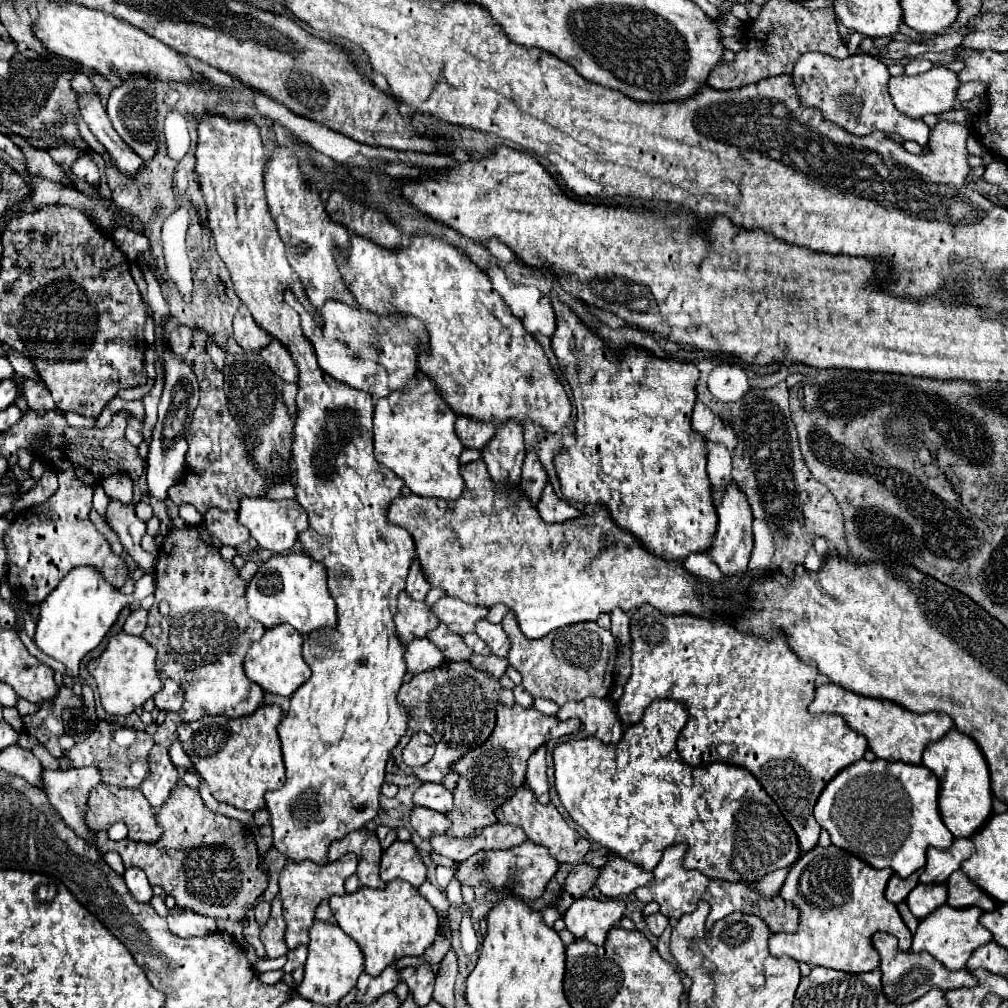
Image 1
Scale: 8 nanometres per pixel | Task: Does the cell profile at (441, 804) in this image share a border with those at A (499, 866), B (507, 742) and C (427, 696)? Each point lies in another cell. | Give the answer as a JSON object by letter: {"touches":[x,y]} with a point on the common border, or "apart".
{"A":"apart","B":{"touches":[453,802]},"C":{"touches":[431,781]}}

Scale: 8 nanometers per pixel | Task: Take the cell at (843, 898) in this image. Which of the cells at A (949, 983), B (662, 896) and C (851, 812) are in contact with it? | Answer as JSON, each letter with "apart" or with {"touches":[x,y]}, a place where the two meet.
{"A":{"touches":[875,947]},"B":{"touches":[799,915]},"C":{"touches":[861,859]}}

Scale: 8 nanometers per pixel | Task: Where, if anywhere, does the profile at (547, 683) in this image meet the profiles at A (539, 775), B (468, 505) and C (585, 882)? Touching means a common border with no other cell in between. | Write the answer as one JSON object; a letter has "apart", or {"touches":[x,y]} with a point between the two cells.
{"A":"apart","B":{"touches":[548,632]},"C":"apart"}

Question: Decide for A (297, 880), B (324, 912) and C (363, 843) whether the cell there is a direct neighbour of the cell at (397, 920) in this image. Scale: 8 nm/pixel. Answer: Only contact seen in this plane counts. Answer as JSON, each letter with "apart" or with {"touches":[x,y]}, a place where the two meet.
{"A":{"touches":[337,894]},"B":{"touches":[332,912]},"C":{"touches":[367,887]}}

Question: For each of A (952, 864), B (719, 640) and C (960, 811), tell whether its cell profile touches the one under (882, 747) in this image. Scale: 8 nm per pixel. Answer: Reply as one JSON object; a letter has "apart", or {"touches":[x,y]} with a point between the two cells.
{"A":"apart","B":{"touches":[837,714]},"C":{"touches":[934,740]}}

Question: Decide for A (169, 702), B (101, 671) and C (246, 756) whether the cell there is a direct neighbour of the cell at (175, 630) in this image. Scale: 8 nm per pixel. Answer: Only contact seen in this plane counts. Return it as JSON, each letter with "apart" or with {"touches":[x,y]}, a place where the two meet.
{"A":{"touches":[179,688]},"B":{"touches":[155,655]},"C":{"touches":[224,715]}}

